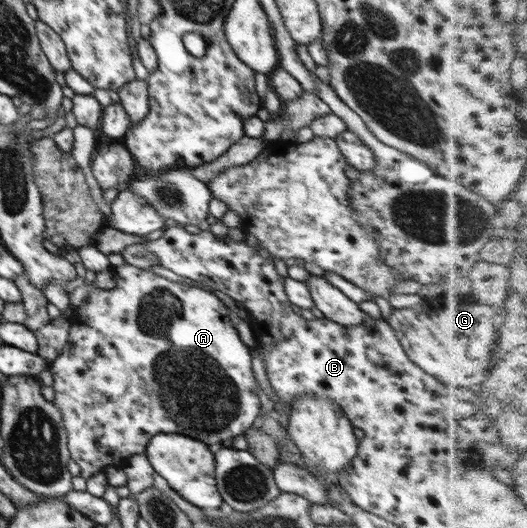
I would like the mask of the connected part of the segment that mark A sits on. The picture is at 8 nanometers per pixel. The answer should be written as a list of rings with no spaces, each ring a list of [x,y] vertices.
[[[126,263],[121,267],[110,269],[116,281],[116,288],[110,290],[95,290],[89,285],[88,298],[82,305],[76,307],[78,321],[71,325],[70,335],[62,348],[62,352],[53,362],[49,363],[54,380],[53,403],[61,411],[64,425],[67,431],[67,448],[71,458],[80,467],[80,477],[89,478],[98,473],[113,458],[131,458],[136,454],[144,454],[153,435],[157,433],[180,433],[188,435],[192,439],[198,439],[210,447],[210,435],[212,445],[220,445],[222,448],[232,447],[234,438],[242,436],[251,428],[253,422],[260,414],[260,401],[258,398],[258,381],[252,371],[252,355],[249,348],[239,337],[229,317],[229,309],[216,295],[202,288],[190,287],[185,283],[174,283],[151,272],[150,269],[138,269]]]

